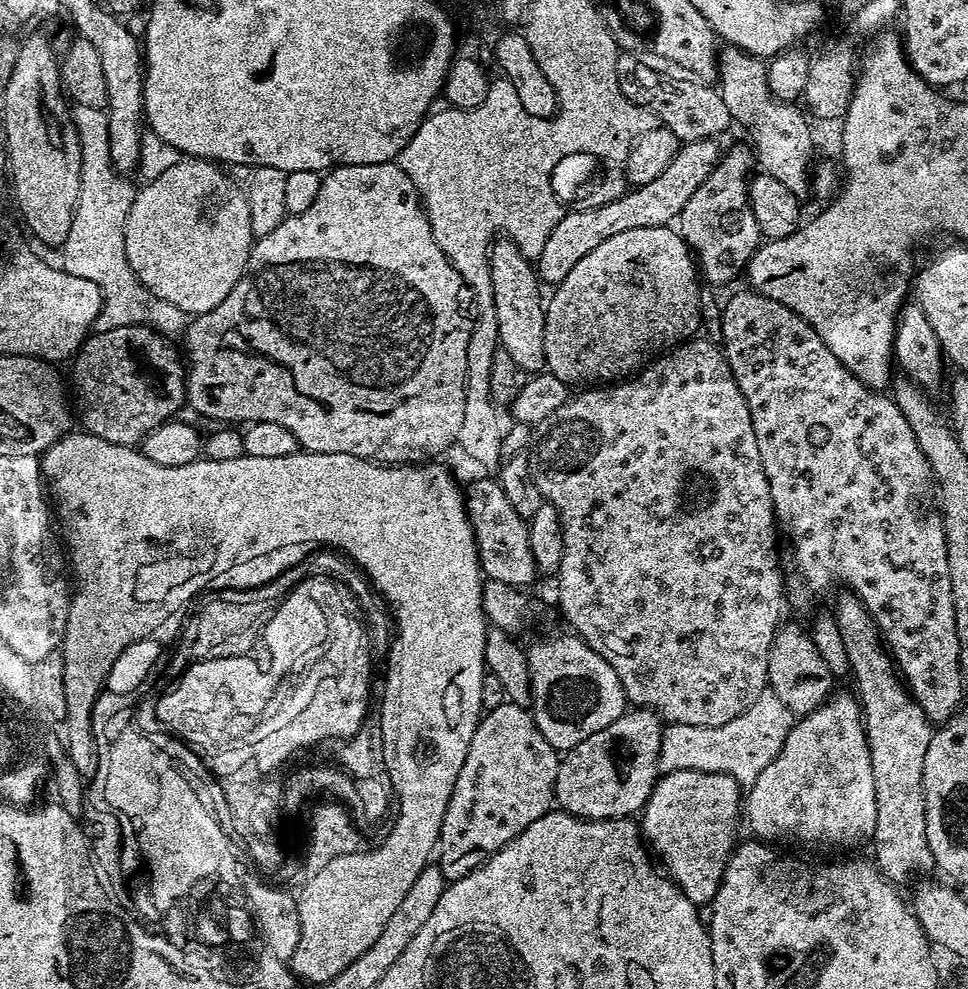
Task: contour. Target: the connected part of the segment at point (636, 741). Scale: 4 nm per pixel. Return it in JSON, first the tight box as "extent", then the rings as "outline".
{"extent":[555,706,665,820],"outline":[[[636,706],[614,718],[614,722],[610,722],[610,726],[603,730],[598,730],[598,734],[582,738],[578,746],[563,753],[558,766],[555,803],[563,811],[569,812],[571,816],[579,816],[581,820],[622,820],[635,817],[643,809],[645,802],[650,798],[652,787],[656,785],[665,727],[665,721],[659,712]]]}

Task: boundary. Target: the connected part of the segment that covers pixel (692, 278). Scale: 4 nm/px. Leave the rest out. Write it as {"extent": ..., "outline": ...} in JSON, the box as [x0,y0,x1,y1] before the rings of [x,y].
{"extent":[544,226,702,386],"outline":[[[665,226],[663,228],[626,230],[623,234],[614,234],[614,238],[606,238],[606,242],[602,242],[602,246],[594,246],[594,250],[590,250],[590,254],[586,254],[586,258],[581,258],[575,264],[574,270],[570,270],[570,274],[566,274],[566,278],[562,278],[562,282],[555,285],[553,292],[556,293],[550,298],[547,297],[544,314],[546,318],[547,371],[556,375],[562,383],[569,386],[575,386],[579,380],[592,380],[588,382],[620,382],[625,378],[631,377],[653,353],[663,353],[669,346],[681,343],[681,341],[691,337],[700,328],[702,294],[700,294],[699,286],[696,285],[696,278],[698,280],[697,261],[675,227]]]}

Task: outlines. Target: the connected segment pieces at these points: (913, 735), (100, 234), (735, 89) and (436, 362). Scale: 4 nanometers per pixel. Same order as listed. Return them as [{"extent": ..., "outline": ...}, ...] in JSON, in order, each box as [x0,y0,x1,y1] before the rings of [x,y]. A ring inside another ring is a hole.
[{"extent":[834,592,934,882],"outline":[[[842,592],[836,600],[834,617],[849,656],[851,675],[856,678],[856,692],[864,713],[864,733],[870,750],[870,766],[874,770],[874,798],[878,810],[874,860],[889,880],[901,882],[915,872],[928,874],[934,868],[926,836],[924,797],[926,749],[930,747],[934,728],[922,706],[906,687],[868,607],[855,592]]]},{"extent":[62,114,182,334],"outline":[[[84,114],[84,117],[79,117],[78,131],[80,133],[80,149],[82,150],[82,174],[80,175],[80,193],[78,194],[78,206],[76,207],[76,213],[74,214],[74,222],[70,226],[70,234],[66,238],[66,242],[62,245],[62,252],[64,252],[64,261],[62,261],[62,267],[65,272],[74,274],[78,278],[86,278],[89,282],[94,282],[100,287],[100,293],[104,296],[104,305],[102,310],[98,314],[96,319],[95,331],[108,332],[111,328],[117,328],[118,326],[126,326],[127,324],[147,324],[148,327],[156,329],[157,332],[165,334],[171,333],[171,328],[176,328],[182,320],[182,313],[178,310],[178,306],[170,306],[170,302],[162,302],[162,298],[158,298],[154,294],[150,294],[150,290],[146,290],[146,286],[142,286],[142,282],[134,274],[134,270],[130,270],[130,262],[126,258],[126,238],[124,237],[124,231],[126,230],[126,218],[130,214],[130,206],[132,205],[132,197],[134,195],[134,187],[116,170],[113,165],[111,154],[108,153],[108,126],[105,117],[100,114]]]},{"extent":[718,47,814,197],"outline":[[[725,47],[718,56],[718,91],[722,102],[726,102],[726,110],[730,110],[733,121],[748,128],[752,135],[750,142],[754,147],[755,163],[763,172],[770,174],[770,178],[783,182],[789,188],[790,194],[807,197],[814,171],[809,117],[803,107],[779,100],[772,93],[772,87],[768,85],[767,63],[761,57],[752,56],[741,48]]]},{"extent":[186,163,473,466],"outline":[[[399,163],[341,164],[323,173],[310,210],[287,215],[277,229],[253,243],[248,268],[234,290],[230,290],[214,310],[191,321],[188,352],[186,348],[186,404],[205,421],[228,420],[224,422],[232,426],[247,426],[254,422],[278,422],[278,426],[308,424],[308,428],[296,428],[294,433],[294,438],[298,438],[301,449],[306,452],[354,454],[363,460],[389,466],[432,462],[460,438],[462,414],[466,414],[466,346],[470,346],[473,316],[472,292],[446,254],[442,254],[438,242],[434,242],[434,230],[420,192],[400,169]]]}]

